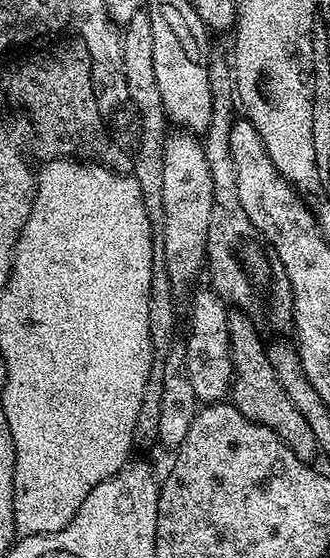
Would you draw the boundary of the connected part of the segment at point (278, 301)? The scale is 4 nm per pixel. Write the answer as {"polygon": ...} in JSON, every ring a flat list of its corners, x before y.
{"polygon":[[221,54,208,55,207,65,209,67,209,83,211,84,211,124,205,129,203,145,205,158,211,168,211,184,213,185,213,215,207,232,207,278,211,281,211,289,221,297,222,302,229,304,234,302,238,311,244,312,254,320,265,317,273,326,281,330,289,330,293,320,293,293,291,284,287,280,287,272,279,260,279,256,272,246,257,233,251,224,247,212,243,212,243,204,239,204,239,192,235,184,235,164,229,159,231,156,231,128,235,121,233,106,235,110,235,83,233,71,228,57]]}

